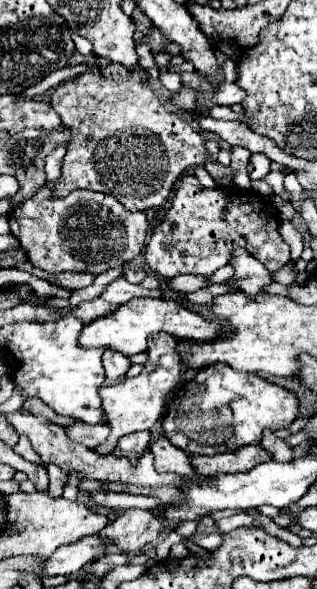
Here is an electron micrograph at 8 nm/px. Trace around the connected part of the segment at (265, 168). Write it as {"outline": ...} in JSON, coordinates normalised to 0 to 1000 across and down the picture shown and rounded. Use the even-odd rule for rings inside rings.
{"outline":[[[792,261],[785,282],[779,282],[792,306],[823,306],[849,292],[849,285],[855,285],[849,265],[836,265],[836,261]]]}

